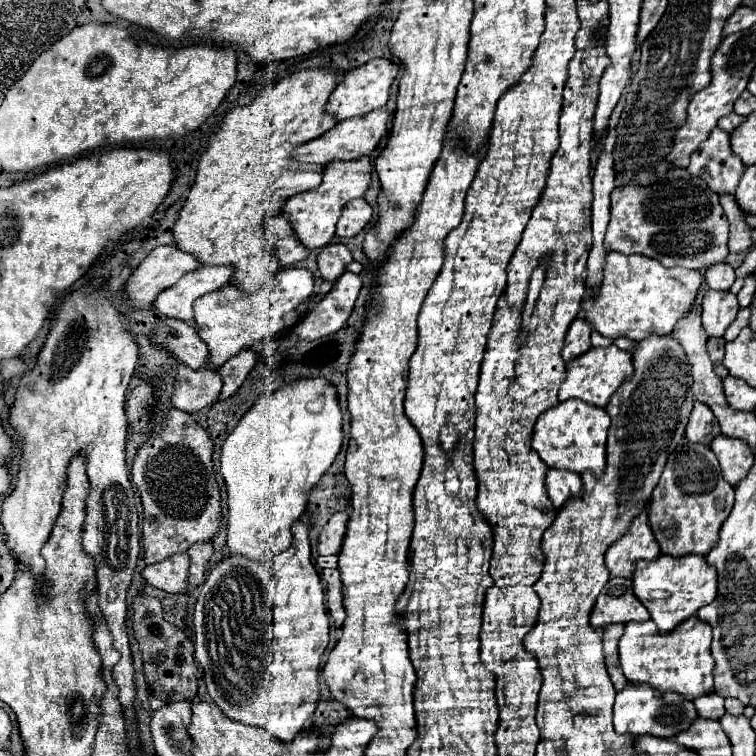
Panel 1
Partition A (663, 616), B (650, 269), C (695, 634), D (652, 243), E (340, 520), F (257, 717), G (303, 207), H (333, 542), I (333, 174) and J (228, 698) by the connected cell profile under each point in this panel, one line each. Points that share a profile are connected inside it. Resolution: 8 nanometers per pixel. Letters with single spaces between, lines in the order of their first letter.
A
B
C
D
E H
F J
G I

